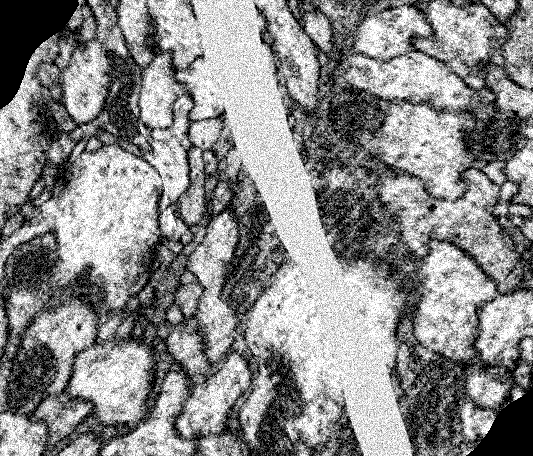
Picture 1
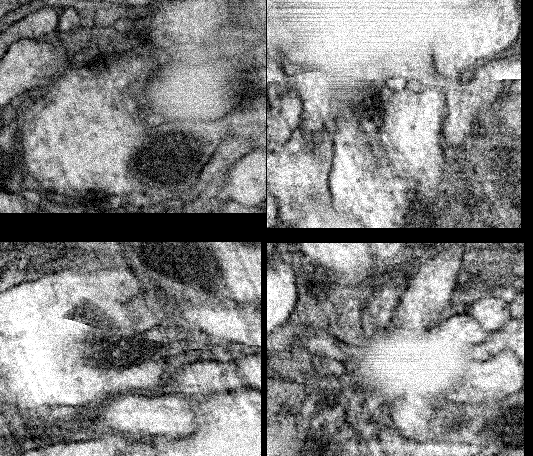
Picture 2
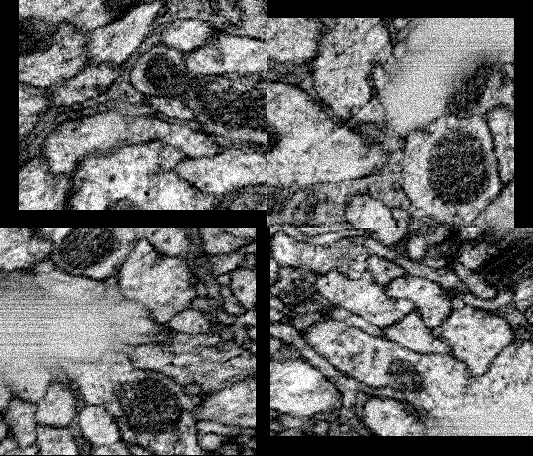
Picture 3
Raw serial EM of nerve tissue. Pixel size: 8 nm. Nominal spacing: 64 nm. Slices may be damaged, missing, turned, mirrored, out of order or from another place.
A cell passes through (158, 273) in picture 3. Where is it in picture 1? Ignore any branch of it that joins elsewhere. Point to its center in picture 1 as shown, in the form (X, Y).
(118, 377)

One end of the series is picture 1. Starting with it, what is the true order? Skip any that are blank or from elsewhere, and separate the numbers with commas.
1, 2, 3

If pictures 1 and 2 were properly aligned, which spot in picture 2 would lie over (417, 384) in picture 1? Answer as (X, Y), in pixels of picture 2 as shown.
(24, 254)

